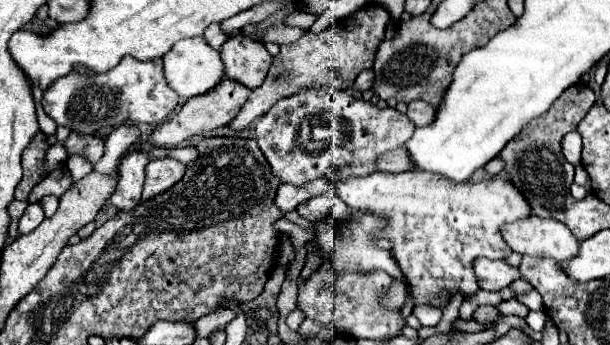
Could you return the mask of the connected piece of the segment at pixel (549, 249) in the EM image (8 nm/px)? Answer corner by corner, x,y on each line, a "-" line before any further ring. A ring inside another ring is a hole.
529,216
525,220
505,224
501,232
505,242
517,254
563,262
571,260
571,256
579,252
579,240
571,234
571,230
563,222
555,222
551,218

